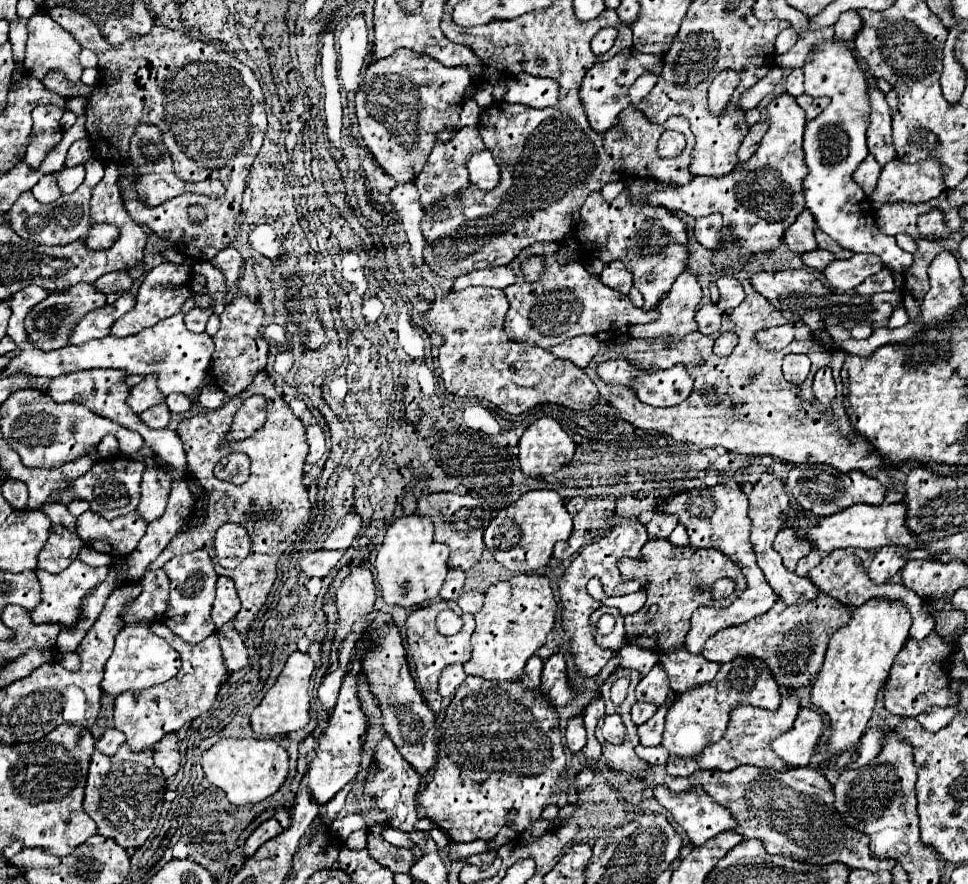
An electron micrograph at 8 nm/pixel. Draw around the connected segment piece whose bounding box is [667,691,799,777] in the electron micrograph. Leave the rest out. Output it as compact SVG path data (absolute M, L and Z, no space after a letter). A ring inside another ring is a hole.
M787 691L781 697L781 705L777 711L767 711L767 709L755 709L755 707L735 707L731 709L731 719L729 719L729 727L723 735L723 739L715 745L709 745L703 749L703 753L695 759L669 759L667 761L667 773L673 777L689 777L699 769L717 769L717 771L731 771L737 765L757 765L757 767L771 767L777 771L787 769L787 765L769 749L769 741L777 735L781 735L781 731L789 729L789 725L793 725L795 715L799 711L799 697L793 695L791 691Z

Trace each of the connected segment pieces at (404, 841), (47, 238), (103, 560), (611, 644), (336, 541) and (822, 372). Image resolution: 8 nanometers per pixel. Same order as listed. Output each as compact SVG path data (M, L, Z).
M387 827L387 829L383 829L383 839L385 841L389 841L391 845L397 845L397 847L413 847L415 843L413 841L409 841L409 837L403 833L403 831L399 831L399 829L393 829L393 827Z
M91 157L85 163L87 175L85 181L69 195L61 195L57 201L53 203L39 203L31 191L21 193L21 197L13 203L13 209L9 211L11 217L11 225L17 231L19 237L23 239L31 239L35 243L45 243L45 245L65 245L69 241L77 241L77 237L85 237L91 239L91 247L93 249L107 249L109 245L113 245L115 237L117 237L117 227L113 225L89 225L89 197L93 187L103 179L103 163L97 157Z
M83 547L81 549L81 553L79 553L79 559L83 561L83 563L87 563L87 565L109 565L111 563L111 555L103 555L103 553L99 553L99 551L95 551L95 549L89 549L89 547Z
M603 607L603 613L611 613L615 615L615 629L609 633L609 635L603 635L603 637L597 637L597 645L603 647L603 649L611 649L611 651L617 651L621 649L623 643L627 643L627 637L625 637L625 629L623 629L623 617L617 609L609 609L609 607Z
M347 513L345 517L339 519L337 527L325 539L323 549L347 549L347 547L351 547L353 539L359 535L359 529L361 529L361 517L357 513Z
M821 367L813 379L813 393L821 403L831 403L835 397L835 379L829 367Z

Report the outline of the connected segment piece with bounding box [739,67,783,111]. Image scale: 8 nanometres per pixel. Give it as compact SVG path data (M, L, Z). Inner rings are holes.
M773 67L763 79L759 79L753 87L749 87L749 89L739 97L739 99L741 99L741 101L739 101L739 107L741 107L743 111L757 107L759 101L761 101L767 93L771 93L773 87L781 81L781 77L783 77L781 69L779 69L779 67Z

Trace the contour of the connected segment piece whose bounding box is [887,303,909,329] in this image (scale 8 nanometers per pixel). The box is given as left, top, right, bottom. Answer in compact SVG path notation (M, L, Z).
M901 303L901 305L897 305L897 307L893 309L887 327L893 329L893 327L897 327L897 325L905 325L905 321L909 321L909 315L907 315L907 311L905 311L905 305Z

